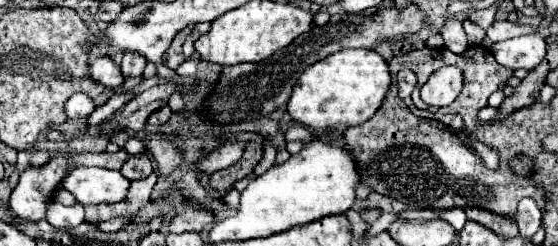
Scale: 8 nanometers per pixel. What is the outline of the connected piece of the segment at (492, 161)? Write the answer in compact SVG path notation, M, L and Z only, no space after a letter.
M469 137L469 141L471 141L473 149L477 149L477 153L481 155L483 163L485 163L489 169L497 169L497 167L499 167L499 153L497 153L495 149L491 149L491 147L485 145L485 143L477 143L477 141L471 139L471 137Z

